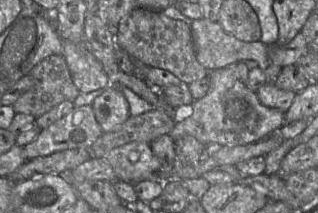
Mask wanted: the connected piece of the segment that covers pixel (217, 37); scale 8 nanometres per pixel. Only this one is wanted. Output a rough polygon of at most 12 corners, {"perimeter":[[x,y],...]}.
{"perimeter":[[193,20],[196,58],[208,71],[253,60],[274,83],[282,68],[263,42],[243,42],[217,21]]}

